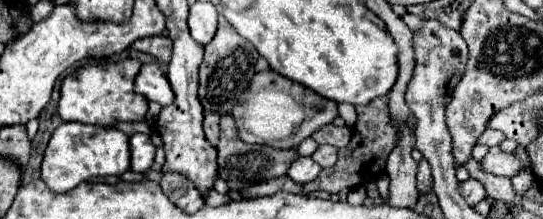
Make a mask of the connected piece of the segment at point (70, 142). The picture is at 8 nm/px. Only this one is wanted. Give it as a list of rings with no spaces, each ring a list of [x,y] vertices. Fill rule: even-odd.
[[[63,122],[47,144],[41,164],[41,178],[53,192],[69,192],[93,176],[121,176],[129,168],[133,172],[145,172],[151,168],[153,158],[155,146],[147,134],[133,134],[129,152],[129,136],[117,128],[103,130],[99,126]]]

